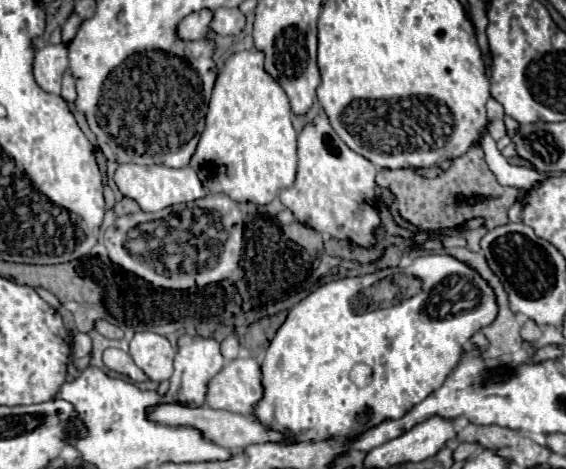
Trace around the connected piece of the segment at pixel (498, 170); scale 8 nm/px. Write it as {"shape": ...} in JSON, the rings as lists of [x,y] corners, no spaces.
{"shape":[[[486,132],[486,136],[482,136],[480,146],[482,146],[484,154],[486,154],[486,162],[488,162],[490,170],[496,174],[496,178],[498,178],[498,182],[502,186],[516,186],[516,188],[530,190],[538,182],[544,180],[544,176],[534,168],[508,164],[508,160],[502,156],[502,152],[496,146],[496,140],[488,132]]]}

